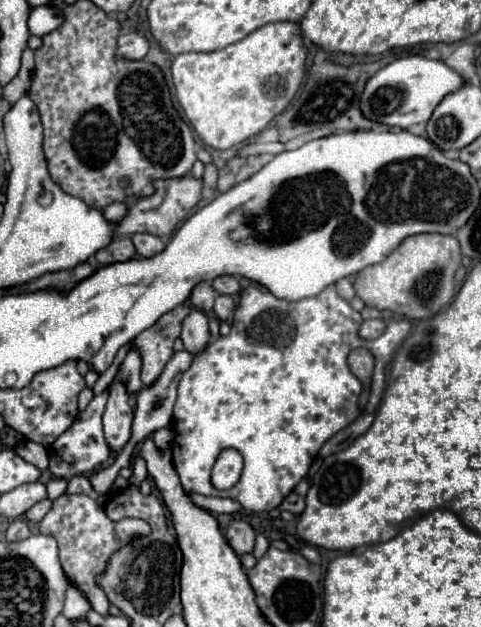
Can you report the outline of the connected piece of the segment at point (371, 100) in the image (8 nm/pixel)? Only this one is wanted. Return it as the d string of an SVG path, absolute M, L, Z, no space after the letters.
M410 55L404 59L396 59L376 75L372 75L362 93L362 115L370 121L378 121L390 127L408 129L416 123L426 123L430 119L434 107L458 87L464 85L464 79L444 65L442 61L432 61L420 55Z

